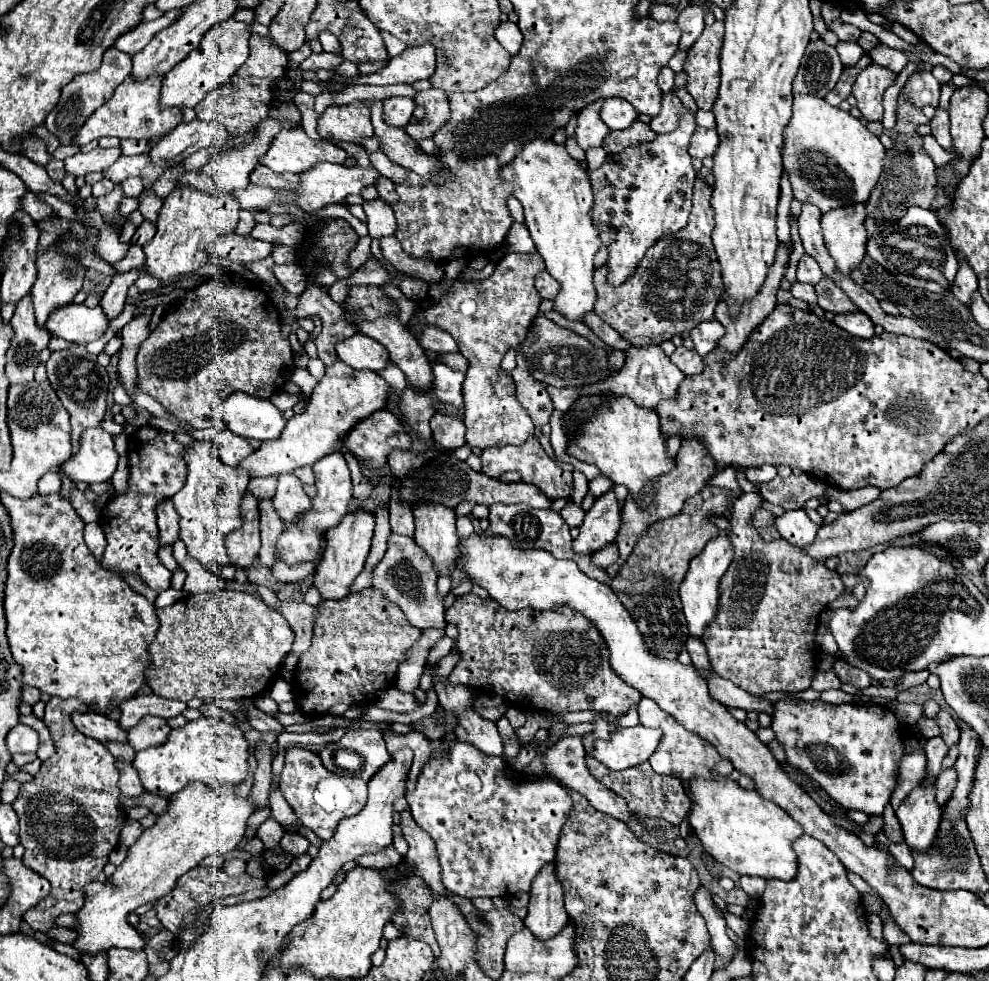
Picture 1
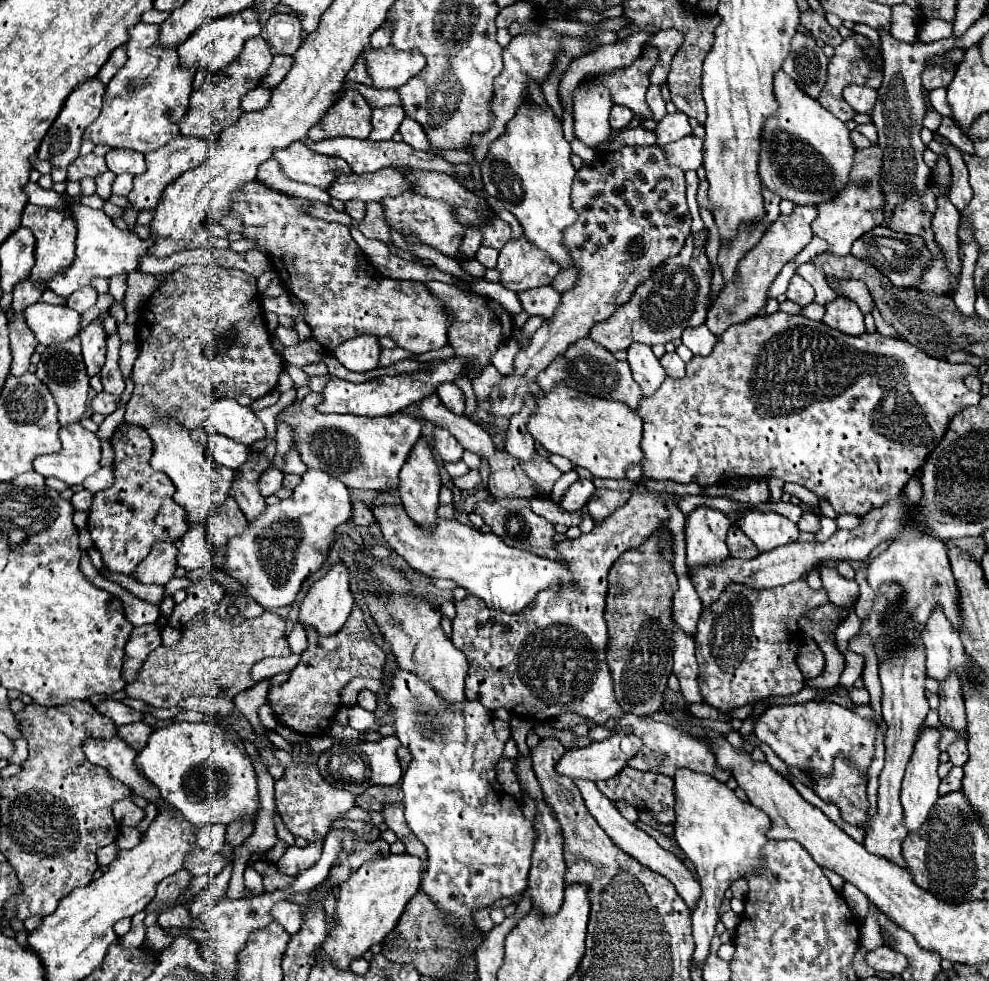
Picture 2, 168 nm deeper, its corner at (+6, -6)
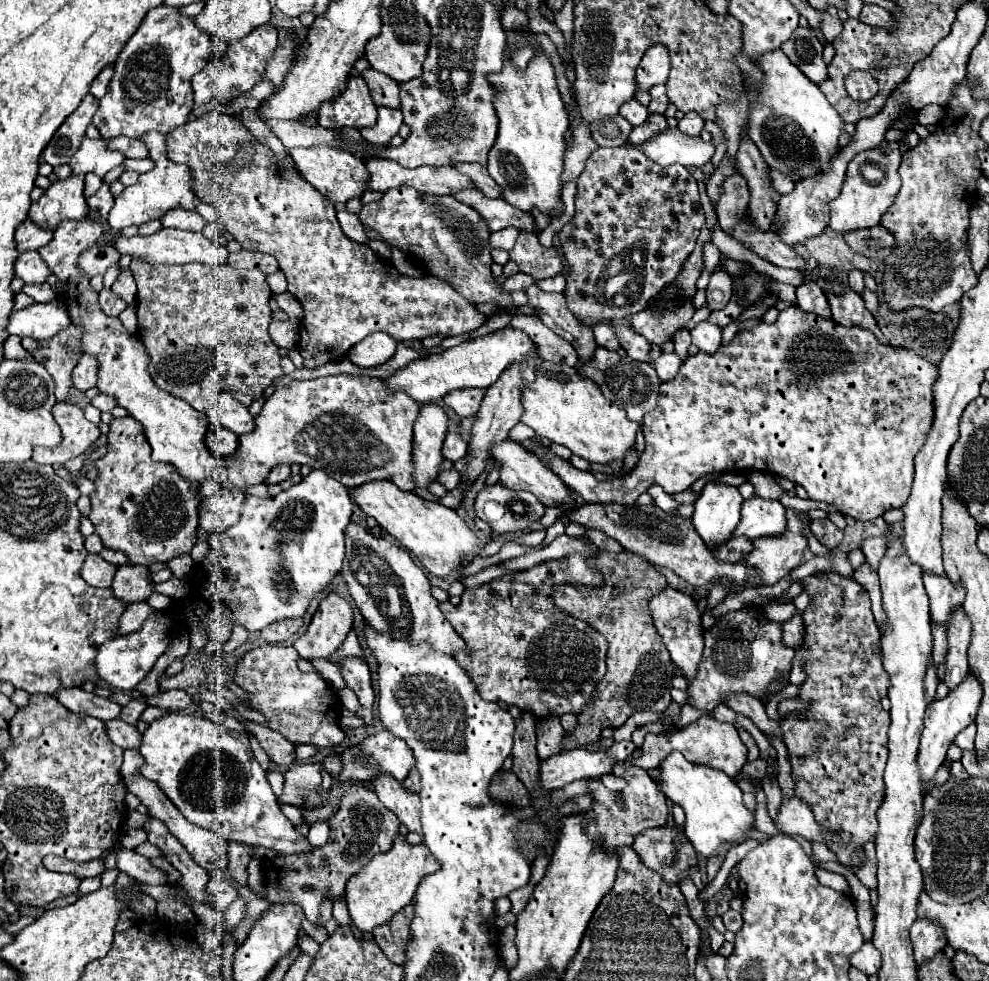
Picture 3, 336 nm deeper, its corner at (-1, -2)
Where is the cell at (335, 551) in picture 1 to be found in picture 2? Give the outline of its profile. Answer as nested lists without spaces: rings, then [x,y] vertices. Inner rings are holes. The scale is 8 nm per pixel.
[[[334,565],[322,579],[318,579],[302,607],[298,621],[304,629],[314,629],[320,635],[334,635],[344,627],[354,597],[348,587],[348,569],[344,565]]]

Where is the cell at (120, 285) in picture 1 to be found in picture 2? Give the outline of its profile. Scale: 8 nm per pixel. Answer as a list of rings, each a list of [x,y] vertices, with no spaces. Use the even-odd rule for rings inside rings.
[[[102,315],[94,319],[82,333],[82,359],[88,371],[88,377],[94,377],[100,373],[104,359],[106,359],[106,333],[102,327]]]

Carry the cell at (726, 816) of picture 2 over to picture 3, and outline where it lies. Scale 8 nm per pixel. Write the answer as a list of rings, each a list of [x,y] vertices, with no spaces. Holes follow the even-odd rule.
[[[673,751],[661,765],[661,785],[659,789],[673,803],[681,805],[687,821],[685,821],[685,837],[695,847],[695,851],[703,857],[713,857],[725,843],[743,843],[755,825],[755,815],[743,805],[743,793],[737,783],[715,771],[713,767],[693,765],[679,751]]]

